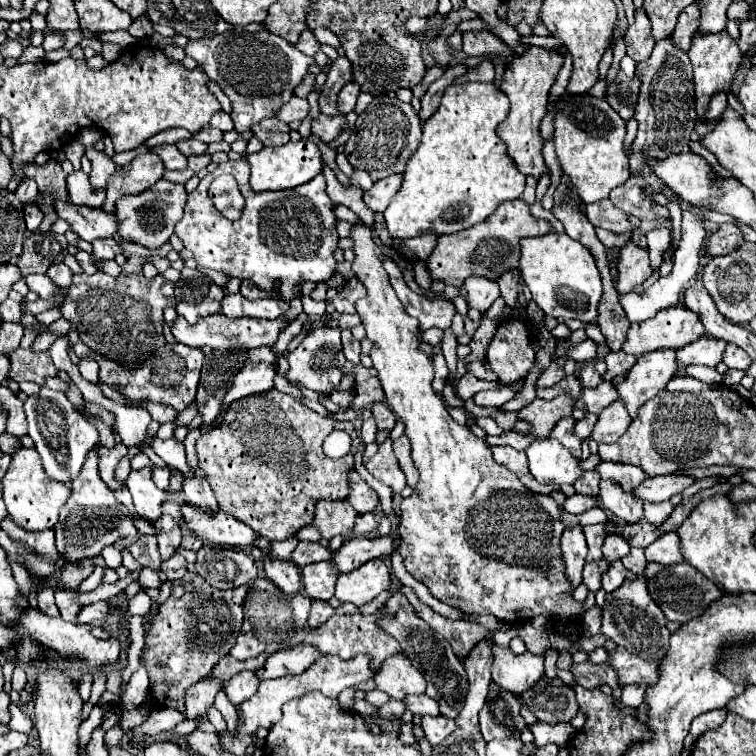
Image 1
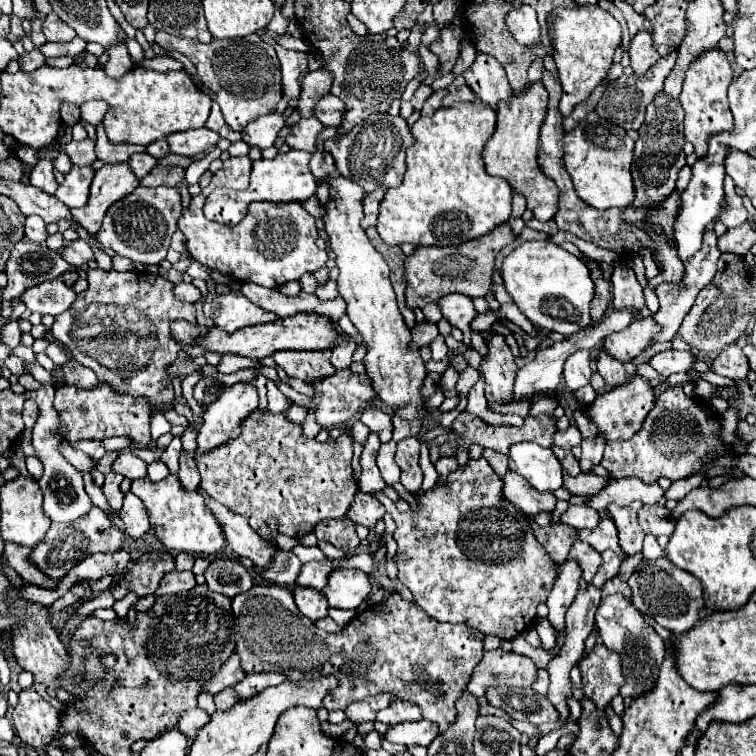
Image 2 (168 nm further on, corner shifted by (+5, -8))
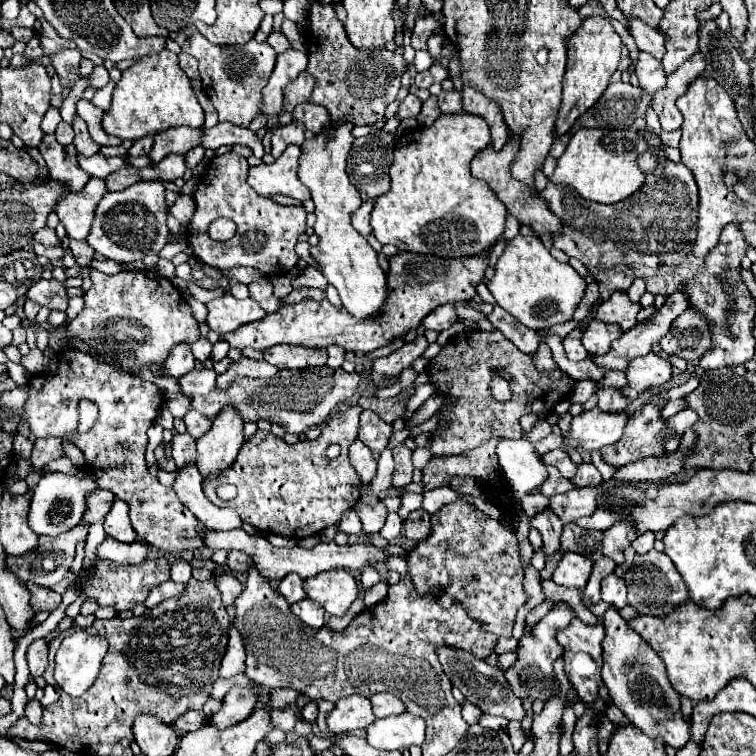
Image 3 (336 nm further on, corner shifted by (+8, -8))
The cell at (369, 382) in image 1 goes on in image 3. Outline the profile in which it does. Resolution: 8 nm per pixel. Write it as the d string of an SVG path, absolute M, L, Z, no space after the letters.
M317 366L305 370L279 370L275 378L237 378L225 390L213 388L207 396L201 398L199 394L193 394L189 396L189 400L191 406L207 418L215 418L215 414L219 414L225 404L231 404L237 408L239 416L245 422L257 422L263 418L281 424L287 432L305 434L309 428L323 426L337 406L349 404L351 398L357 394L359 384L361 374L357 372L349 374L343 368L333 370L329 366Z

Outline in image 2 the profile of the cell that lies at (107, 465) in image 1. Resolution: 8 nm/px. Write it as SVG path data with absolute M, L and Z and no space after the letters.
M66 442L60 444L58 450L60 450L60 454L62 454L62 456L64 456L76 470L80 470L80 472L90 472L90 468L96 466L96 462L94 462L90 456L86 456L84 452L72 448L72 446L66 444Z

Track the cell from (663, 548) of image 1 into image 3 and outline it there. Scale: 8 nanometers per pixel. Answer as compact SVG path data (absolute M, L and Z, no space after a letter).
M645 532L645 534L637 536L631 546L635 548L637 554L645 554L645 552L653 550L653 542L655 542L655 534L653 534L653 532Z

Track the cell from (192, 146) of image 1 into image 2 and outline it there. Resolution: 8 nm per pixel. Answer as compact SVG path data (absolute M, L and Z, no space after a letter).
M166 140L152 142L150 146L146 146L146 152L148 152L150 156L154 156L154 158L162 158L162 156L168 154L168 144L166 144Z

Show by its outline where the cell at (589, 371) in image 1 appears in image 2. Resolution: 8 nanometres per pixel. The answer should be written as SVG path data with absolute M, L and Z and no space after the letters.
M574 352L566 364L564 364L564 384L570 390L578 390L590 382L592 370L590 370L590 352Z

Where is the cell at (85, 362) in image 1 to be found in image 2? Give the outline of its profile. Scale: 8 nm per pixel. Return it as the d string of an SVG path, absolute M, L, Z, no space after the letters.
M50 343L46 348L45 353L49 356L55 365L59 366L59 363L66 363L71 360L56 344Z

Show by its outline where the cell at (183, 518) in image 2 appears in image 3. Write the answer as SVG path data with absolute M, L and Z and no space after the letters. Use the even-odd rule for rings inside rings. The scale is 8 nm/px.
M67 348L53 356L55 374L35 376L29 380L29 400L25 404L23 418L31 424L31 434L57 436L75 444L87 460L87 468L97 476L99 488L111 490L117 498L127 500L131 524L139 540L155 546L163 552L183 552L203 548L199 540L197 518L183 508L175 496L173 486L163 486L149 474L143 446L147 446L147 428L155 422L155 416L163 404L163 394L149 380L139 376L127 376L119 370L105 366L89 354ZM79 400L91 400L99 408L99 418L91 430L79 434Z

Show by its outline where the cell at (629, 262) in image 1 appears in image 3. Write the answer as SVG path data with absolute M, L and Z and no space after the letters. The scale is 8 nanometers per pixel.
M613 292L609 300L599 304L595 318L601 322L615 322L627 332L637 324L637 312L641 310L639 302L631 302L627 292Z

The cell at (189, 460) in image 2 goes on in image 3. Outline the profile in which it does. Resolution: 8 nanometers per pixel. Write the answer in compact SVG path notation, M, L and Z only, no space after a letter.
M187 432L173 434L171 450L173 450L173 460L177 464L177 470L187 464L195 464L195 438L191 438Z

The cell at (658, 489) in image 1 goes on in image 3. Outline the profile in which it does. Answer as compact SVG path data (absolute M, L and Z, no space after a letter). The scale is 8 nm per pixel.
M587 486L587 488L575 488L573 492L553 496L549 500L549 508L561 518L563 524L575 522L583 516L591 516L597 508L597 496L603 492L603 486Z

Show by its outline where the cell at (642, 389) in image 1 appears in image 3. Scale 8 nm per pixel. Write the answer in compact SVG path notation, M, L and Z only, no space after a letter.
M597 406L585 410L573 418L565 444L577 448L579 452L591 452L607 444L615 444L625 432L627 418L631 418L627 412L603 412Z

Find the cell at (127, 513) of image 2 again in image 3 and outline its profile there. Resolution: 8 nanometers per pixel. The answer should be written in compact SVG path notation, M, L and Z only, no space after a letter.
M115 498L113 506L109 510L109 514L105 516L105 532L107 536L119 540L119 542L135 542L135 530L131 528L131 520L129 520L129 508L125 500Z

